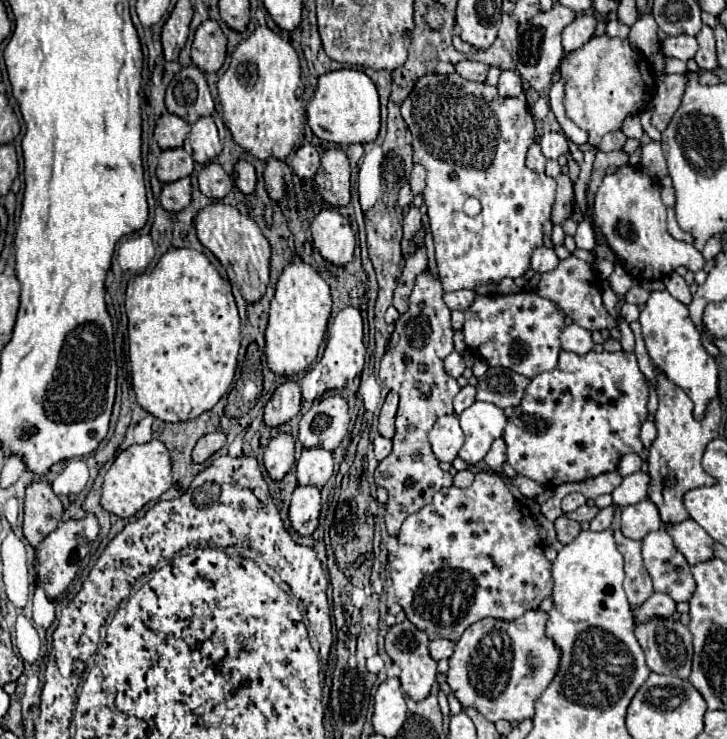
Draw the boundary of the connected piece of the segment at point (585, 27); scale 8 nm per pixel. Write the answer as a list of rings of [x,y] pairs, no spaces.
[[[590,12],[580,14],[574,18],[572,24],[568,24],[562,32],[562,46],[564,46],[564,54],[570,54],[572,50],[578,50],[580,46],[584,46],[596,28],[596,20]]]

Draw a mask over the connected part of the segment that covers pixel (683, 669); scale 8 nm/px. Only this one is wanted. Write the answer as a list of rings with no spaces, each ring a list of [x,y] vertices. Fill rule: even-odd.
[[[650,620],[634,630],[650,672],[686,680],[692,666],[692,634],[676,620]]]

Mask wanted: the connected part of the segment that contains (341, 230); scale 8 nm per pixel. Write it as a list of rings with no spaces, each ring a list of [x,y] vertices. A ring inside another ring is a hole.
[[[336,208],[322,210],[310,224],[314,248],[332,266],[346,266],[352,262],[356,236],[352,232],[350,220],[344,218]]]

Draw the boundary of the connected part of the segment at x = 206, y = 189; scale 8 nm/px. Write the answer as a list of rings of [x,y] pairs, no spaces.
[[[210,162],[202,168],[202,172],[198,176],[198,184],[200,184],[202,194],[212,200],[222,200],[234,188],[232,178],[216,162]]]

